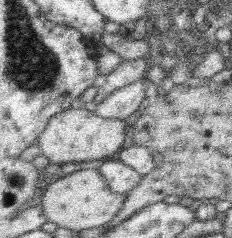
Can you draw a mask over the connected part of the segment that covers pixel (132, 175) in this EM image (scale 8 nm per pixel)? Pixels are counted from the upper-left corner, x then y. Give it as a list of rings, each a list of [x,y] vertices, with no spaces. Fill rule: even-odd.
[[[117,158],[107,159],[102,167],[98,167],[109,187],[114,192],[128,194],[142,181],[143,176],[136,169],[125,165]]]

